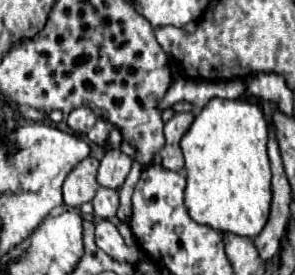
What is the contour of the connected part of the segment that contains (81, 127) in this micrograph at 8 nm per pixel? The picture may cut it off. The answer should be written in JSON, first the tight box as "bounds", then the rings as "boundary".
{"bounds":[67,106,97,134],"boundary":[[[81,106],[81,108],[75,108],[75,110],[69,112],[67,124],[69,124],[69,128],[71,128],[73,132],[77,132],[77,134],[87,134],[87,132],[93,128],[95,118],[97,118],[97,116],[93,114],[91,108]]]}

